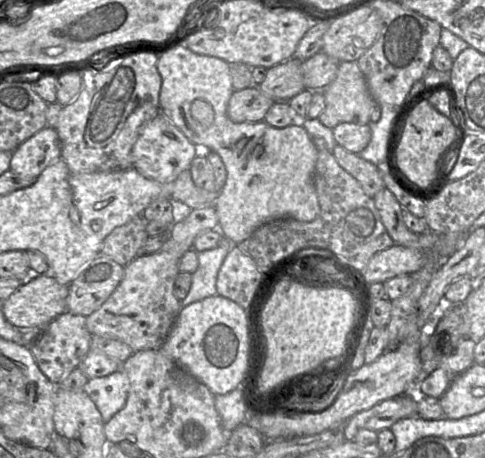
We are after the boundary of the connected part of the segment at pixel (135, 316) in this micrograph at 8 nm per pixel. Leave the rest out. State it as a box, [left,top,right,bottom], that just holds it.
[86,207,218,352]

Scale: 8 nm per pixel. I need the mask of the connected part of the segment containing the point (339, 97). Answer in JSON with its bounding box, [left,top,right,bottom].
[318,61,378,129]

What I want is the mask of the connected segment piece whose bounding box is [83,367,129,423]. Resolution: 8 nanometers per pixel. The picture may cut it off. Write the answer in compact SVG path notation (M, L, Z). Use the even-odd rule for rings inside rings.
M121 367L107 376L88 379L83 387L96 405L104 423L123 408L128 389L129 381Z

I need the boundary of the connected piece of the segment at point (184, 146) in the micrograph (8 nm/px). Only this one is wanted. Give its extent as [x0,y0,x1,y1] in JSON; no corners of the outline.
[132,113,195,183]

